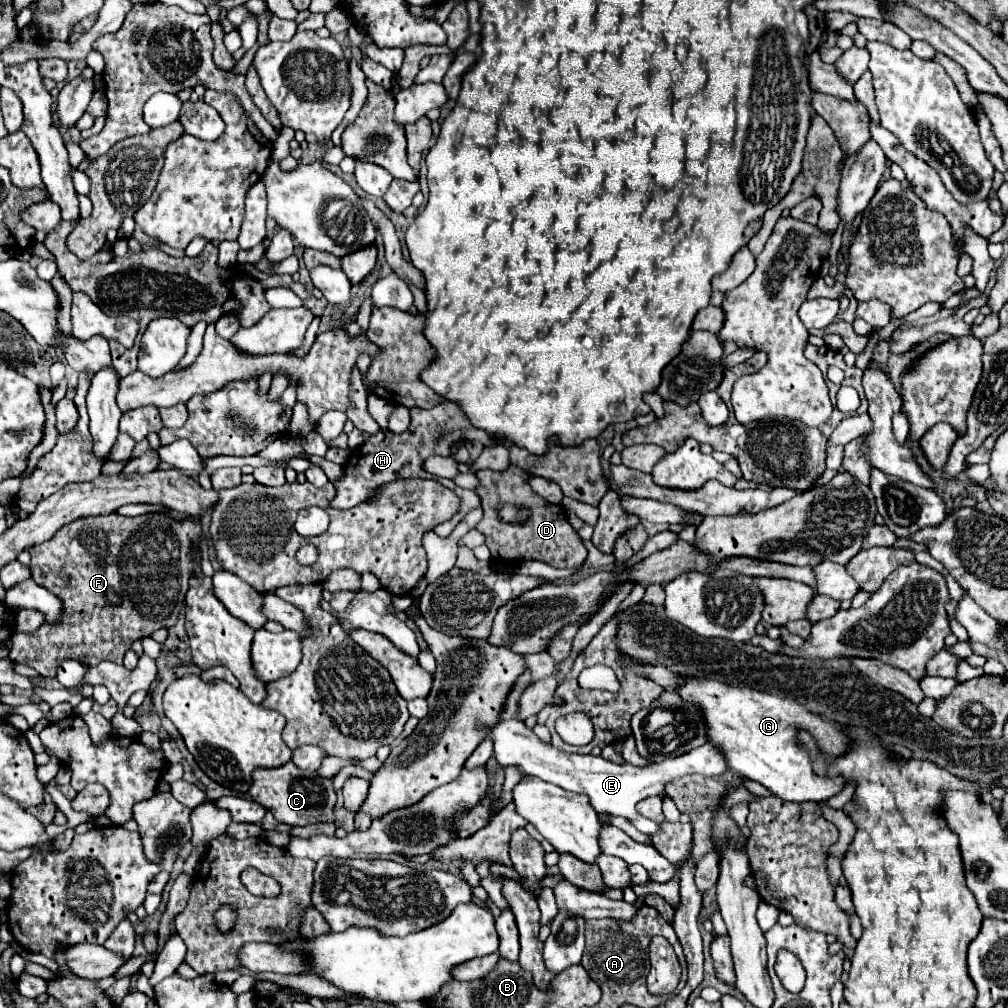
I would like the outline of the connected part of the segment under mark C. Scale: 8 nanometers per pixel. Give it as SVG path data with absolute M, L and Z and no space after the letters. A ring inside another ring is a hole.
M292 761L274 769L254 769L248 795L264 805L274 817L288 825L310 825L320 821L334 821L336 793L330 779L318 777L314 771L300 771Z

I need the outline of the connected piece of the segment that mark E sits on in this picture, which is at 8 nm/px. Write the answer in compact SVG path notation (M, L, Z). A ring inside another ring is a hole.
M498 719L492 727L478 723L478 727L486 733L488 739L494 743L494 757L500 765L518 765L524 773L540 777L548 783L554 783L566 791L586 795L590 799L590 805L596 811L606 811L612 815L626 817L636 829L640 829L646 835L660 833L660 825L654 825L648 819L640 819L636 813L636 803L648 795L662 795L664 785L676 777L692 775L692 773L706 773L708 769L724 769L724 759L712 745L702 745L698 749L692 749L680 757L666 757L666 761L650 767L634 767L630 763L616 765L604 757L594 755L572 755L566 751L554 749L550 743L542 743L522 721L518 719Z

